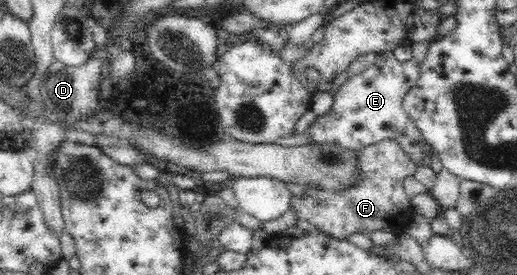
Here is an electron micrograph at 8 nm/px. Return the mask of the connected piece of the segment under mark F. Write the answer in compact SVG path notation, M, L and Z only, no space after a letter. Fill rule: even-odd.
M391 140L379 141L375 145L363 147L358 151L359 179L351 181L343 189L319 189L314 185L303 187L300 196L291 195L289 208L297 219L309 222L323 234L337 239L348 240L355 233L371 236L374 231L392 231L401 235L411 216L410 197L405 194L403 180L413 175L417 166Z

